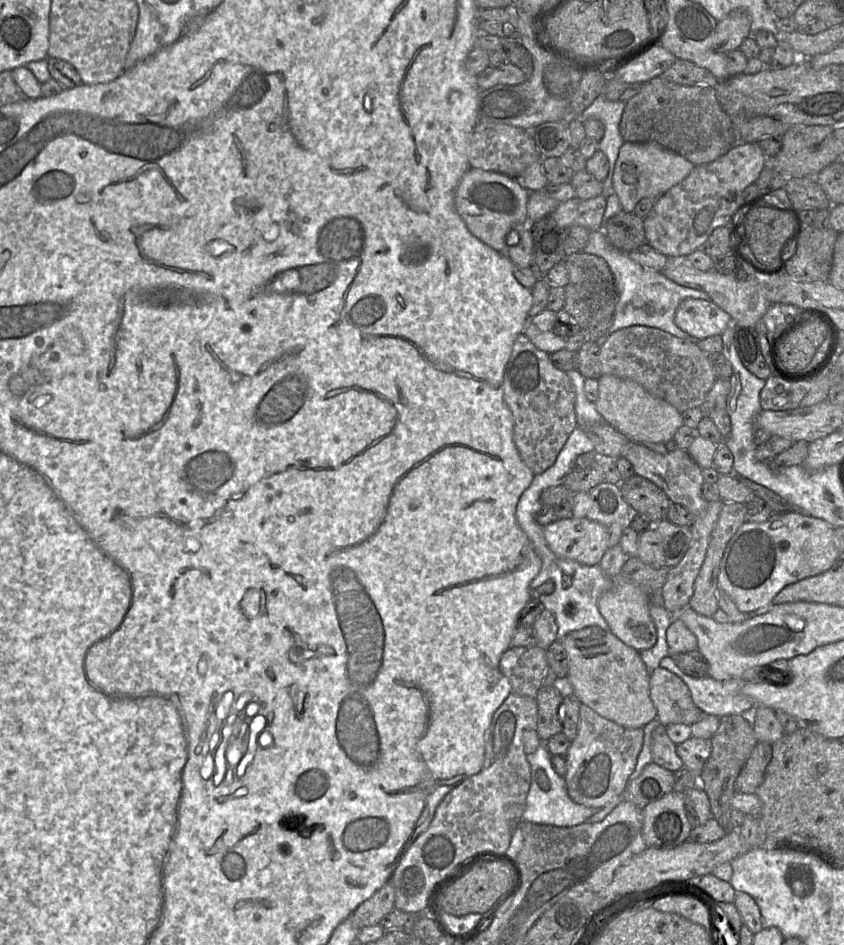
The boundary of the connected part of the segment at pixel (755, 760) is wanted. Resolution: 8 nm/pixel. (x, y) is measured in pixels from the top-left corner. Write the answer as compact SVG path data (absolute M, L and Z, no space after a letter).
M758 741L735 781L735 793L756 793L758 787L764 781L771 758L772 745Z

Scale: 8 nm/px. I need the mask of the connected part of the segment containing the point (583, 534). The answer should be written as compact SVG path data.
M587 517L558 519L543 527L543 534L555 555L587 566L600 565L605 551L609 548L608 527Z

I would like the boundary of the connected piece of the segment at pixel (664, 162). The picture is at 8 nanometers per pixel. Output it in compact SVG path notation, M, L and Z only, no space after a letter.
M625 142L614 167L612 185L618 196L622 211L632 213L643 198L659 198L673 186L683 181L694 169L694 165L681 155L656 142Z

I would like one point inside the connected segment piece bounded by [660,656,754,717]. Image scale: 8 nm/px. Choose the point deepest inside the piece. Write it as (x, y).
(718, 698)

